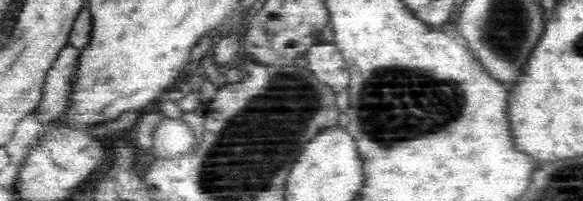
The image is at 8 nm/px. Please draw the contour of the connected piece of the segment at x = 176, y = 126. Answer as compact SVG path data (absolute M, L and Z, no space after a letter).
M181 118L162 119L152 131L152 150L156 157L177 158L194 143L192 128Z

